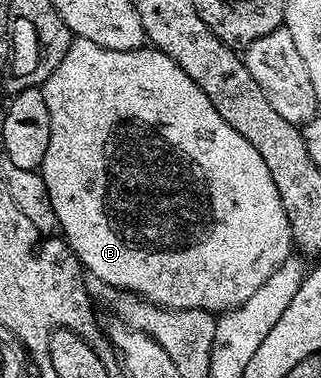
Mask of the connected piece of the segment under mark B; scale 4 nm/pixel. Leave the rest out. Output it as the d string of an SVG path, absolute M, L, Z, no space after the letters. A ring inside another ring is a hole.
M75 37L69 51L65 51L65 59L57 63L53 75L44 81L42 86L45 95L45 107L49 107L49 151L45 151L45 159L41 172L45 179L45 187L49 191L49 203L53 203L53 211L59 220L59 229L77 259L88 274L96 277L96 282L112 285L120 290L127 290L143 297L153 304L165 309L206 309L219 315L224 311L237 308L285 259L292 256L293 242L289 219L285 215L285 207L281 203L281 195L277 191L277 183L273 183L273 175L269 175L269 167L265 167L265 159L257 152L257 147L245 139L245 135L237 135L221 115L217 115L217 107L209 103L209 95L169 59L160 49L144 47L133 51L113 51L105 47L97 47L97 43L89 43L89 39Z

